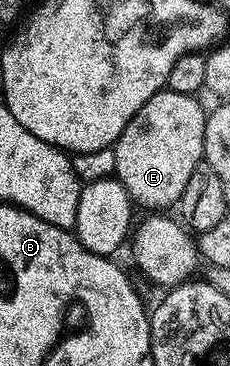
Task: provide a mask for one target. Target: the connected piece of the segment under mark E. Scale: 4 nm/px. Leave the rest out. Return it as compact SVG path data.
M162 89L131 117L127 129L113 144L114 172L126 187L132 202L159 209L176 204L181 198L191 173L202 166L205 157L205 116L197 95L184 95Z

